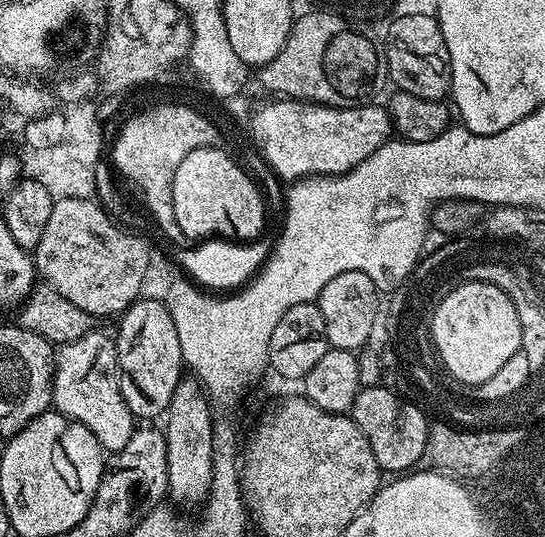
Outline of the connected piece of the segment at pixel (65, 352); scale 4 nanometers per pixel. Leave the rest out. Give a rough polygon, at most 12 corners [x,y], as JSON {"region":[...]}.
{"region":[[102,331],[58,346],[54,408],[108,454],[137,428]]}

